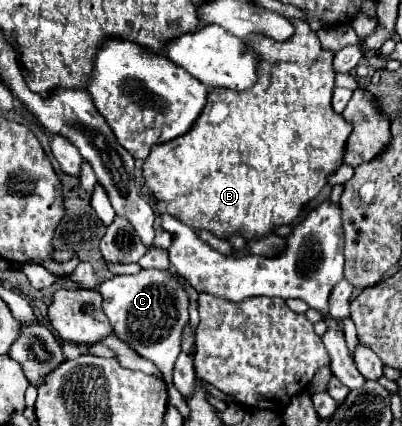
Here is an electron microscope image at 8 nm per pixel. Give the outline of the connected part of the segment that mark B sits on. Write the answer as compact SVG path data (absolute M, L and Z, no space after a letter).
M294 20L294 26L296 26L296 32L292 38L284 40L284 42L276 42L276 40L270 40L268 36L250 36L246 38L246 42L256 50L256 54L260 54L262 62L260 62L260 68L258 68L258 82L244 90L244 92L238 92L238 90L226 90L226 88L212 88L210 94L208 94L208 102L200 114L200 118L196 120L194 128L190 132L186 132L184 136L180 138L174 138L170 142L164 142L164 144L156 144L150 152L150 156L144 160L144 182L146 186L152 190L152 194L156 196L158 202L164 202L166 204L166 212L170 216L174 216L176 220L188 224L194 232L196 230L208 230L212 232L214 236L222 238L222 240L228 240L230 236L238 234L242 236L246 242L248 242L248 236L266 236L270 232L274 232L274 228L282 226L282 224L292 224L298 214L304 210L304 206L316 198L316 194L324 188L324 184L328 182L328 176L334 174L344 162L342 162L342 156L344 156L344 148L346 148L346 140L352 132L352 128L348 128L346 120L336 114L330 106L330 100L332 100L332 90L334 90L334 68L332 68L332 58L334 54L324 50L320 46L320 40L318 36L310 30L310 26L302 20Z

